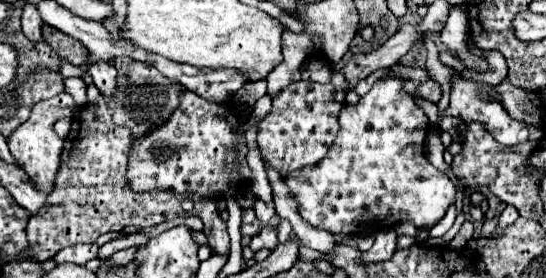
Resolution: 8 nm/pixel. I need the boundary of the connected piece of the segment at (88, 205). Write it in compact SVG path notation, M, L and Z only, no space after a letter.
M115 57L113 63L117 67L117 95L113 99L97 97L95 103L87 103L77 109L71 121L71 131L63 143L61 169L57 175L55 189L49 193L49 207L45 207L41 215L33 215L29 219L27 237L31 243L31 257L37 261L53 259L57 251L69 245L95 243L99 235L109 233L109 231L123 231L127 225L153 227L167 219L187 215L181 209L183 195L169 193L169 191L151 191L151 193L141 195L141 193L131 191L125 179L125 171L129 165L127 155L129 155L129 147L133 145L133 139L137 139L137 135L147 135L149 131L153 131L153 127L161 127L161 123L165 123L169 115L173 115L183 87L181 83L171 81L165 75L161 75L153 65L133 61L131 57Z

